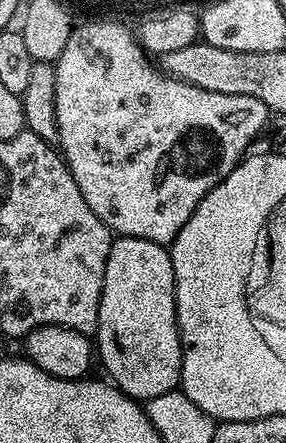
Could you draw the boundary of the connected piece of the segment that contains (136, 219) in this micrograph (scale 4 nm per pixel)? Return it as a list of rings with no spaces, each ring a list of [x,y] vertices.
[[[91,21],[75,27],[71,37],[62,51],[62,55],[55,61],[56,86],[54,87],[54,107],[56,108],[56,126],[58,127],[58,148],[68,164],[68,169],[74,175],[74,183],[82,191],[82,199],[102,219],[107,229],[113,234],[122,237],[133,237],[134,239],[150,239],[154,243],[168,247],[173,239],[186,227],[190,215],[198,207],[198,203],[210,190],[222,181],[244,159],[246,150],[257,137],[262,128],[270,118],[270,110],[265,107],[260,99],[246,95],[219,95],[218,92],[204,91],[200,87],[178,81],[167,74],[160,72],[148,63],[149,58],[135,38],[135,34],[126,29],[123,22],[117,21]]]

